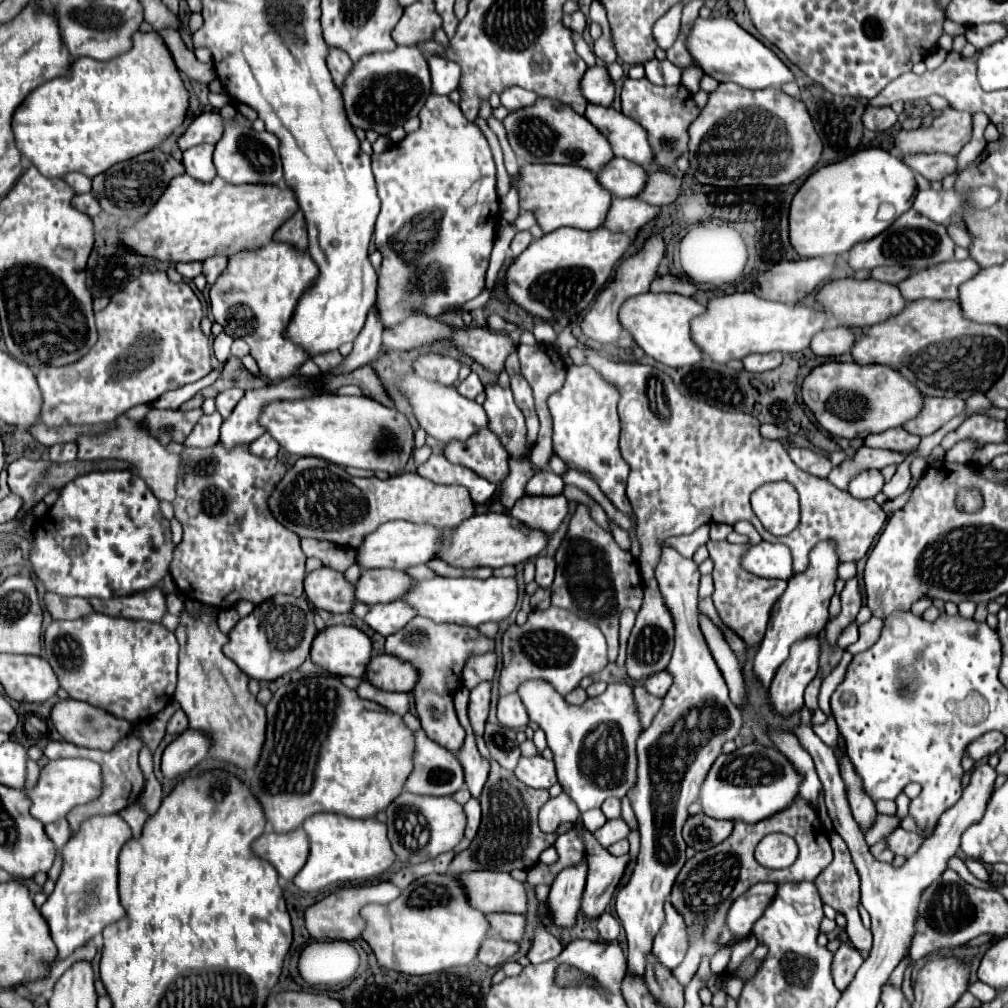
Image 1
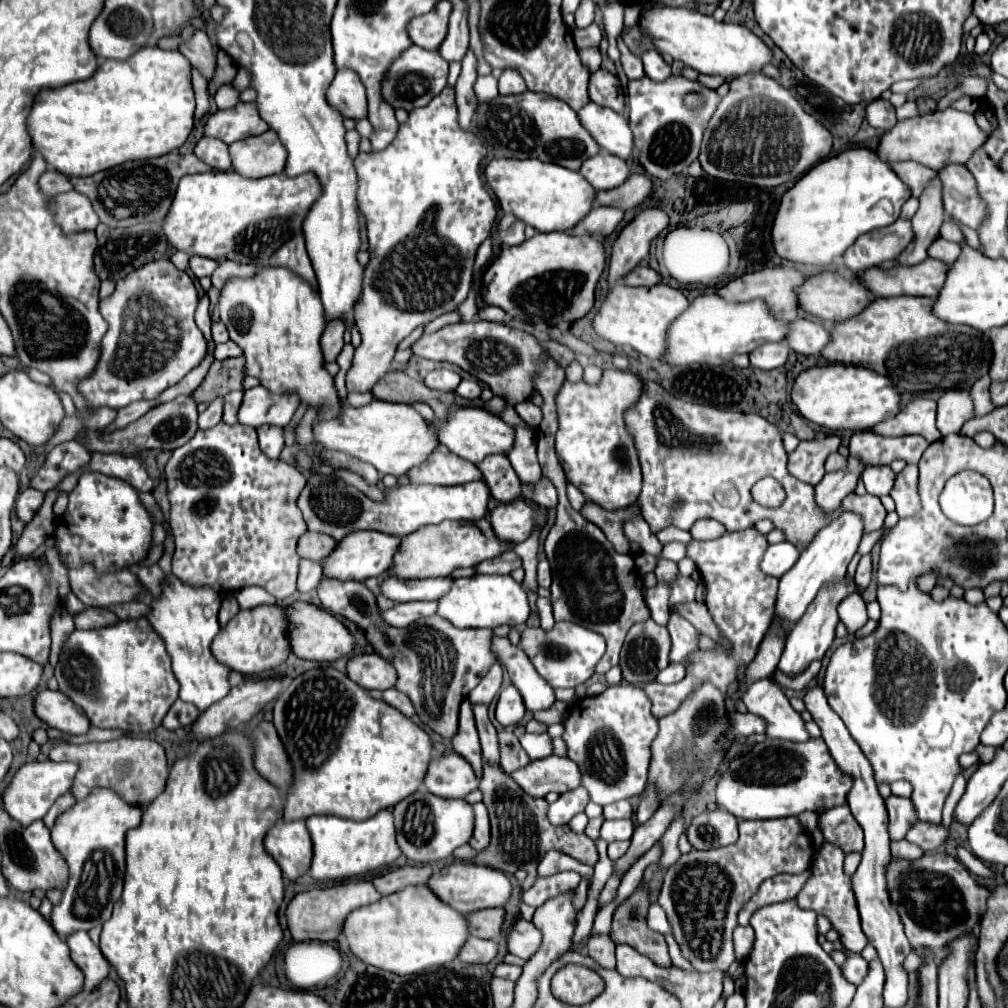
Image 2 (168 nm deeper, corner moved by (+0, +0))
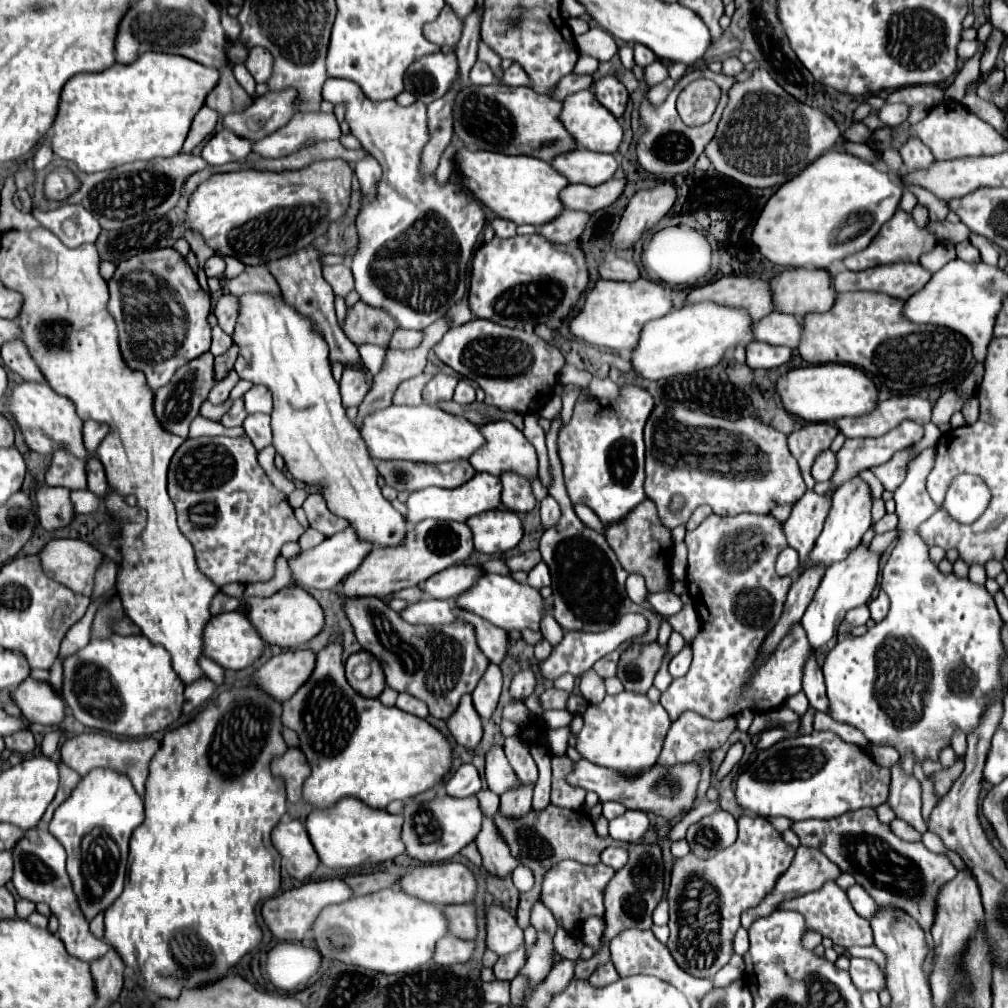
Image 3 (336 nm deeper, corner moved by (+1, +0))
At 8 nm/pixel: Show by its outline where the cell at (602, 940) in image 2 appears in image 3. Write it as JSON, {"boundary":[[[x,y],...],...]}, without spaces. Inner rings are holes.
{"boundary":[[[609,962],[609,964],[601,966],[601,968],[597,968],[597,970],[591,974],[589,982],[591,982],[593,986],[607,986],[609,982],[613,982],[613,980],[617,980],[617,978],[619,978],[619,974],[613,970],[613,966],[611,966],[611,962]]]}

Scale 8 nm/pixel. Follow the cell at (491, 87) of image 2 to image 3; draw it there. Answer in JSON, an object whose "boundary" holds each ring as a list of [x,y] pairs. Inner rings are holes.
{"boundary":[[[477,60],[475,66],[473,66],[471,72],[469,72],[469,80],[471,80],[471,84],[491,84],[491,82],[493,82],[491,68],[489,68],[485,62]]]}

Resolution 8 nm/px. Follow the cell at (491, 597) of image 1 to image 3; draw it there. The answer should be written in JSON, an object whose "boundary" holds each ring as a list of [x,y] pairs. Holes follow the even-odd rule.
{"boundary":[[[485,574],[475,584],[475,588],[471,588],[471,590],[463,592],[461,596],[457,596],[453,600],[453,604],[479,614],[481,618],[485,618],[491,624],[503,628],[505,632],[511,632],[511,630],[523,632],[525,628],[539,630],[539,622],[541,622],[543,614],[551,612],[551,606],[543,600],[539,590],[531,588],[529,584],[515,582],[511,576],[499,576],[499,574]]]}

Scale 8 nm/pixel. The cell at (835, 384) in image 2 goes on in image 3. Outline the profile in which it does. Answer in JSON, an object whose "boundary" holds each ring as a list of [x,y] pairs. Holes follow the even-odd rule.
{"boundary":[[[819,364],[801,366],[785,372],[775,382],[775,392],[783,408],[807,422],[833,422],[845,416],[863,416],[871,412],[877,404],[875,384],[855,366],[847,364]]]}

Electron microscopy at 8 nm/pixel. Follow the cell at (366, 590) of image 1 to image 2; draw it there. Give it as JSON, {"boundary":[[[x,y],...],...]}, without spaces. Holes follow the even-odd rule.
{"boundary":[[[384,576],[380,580],[382,596],[394,602],[412,600],[438,600],[444,590],[452,584],[450,578],[424,578],[424,580],[402,580],[396,576]]]}

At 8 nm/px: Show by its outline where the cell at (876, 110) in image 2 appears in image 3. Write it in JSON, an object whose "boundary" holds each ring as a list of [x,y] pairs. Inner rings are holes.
{"boundary":[[[887,104],[879,110],[879,120],[885,126],[895,126],[905,122],[909,116],[909,106],[907,104]]]}

